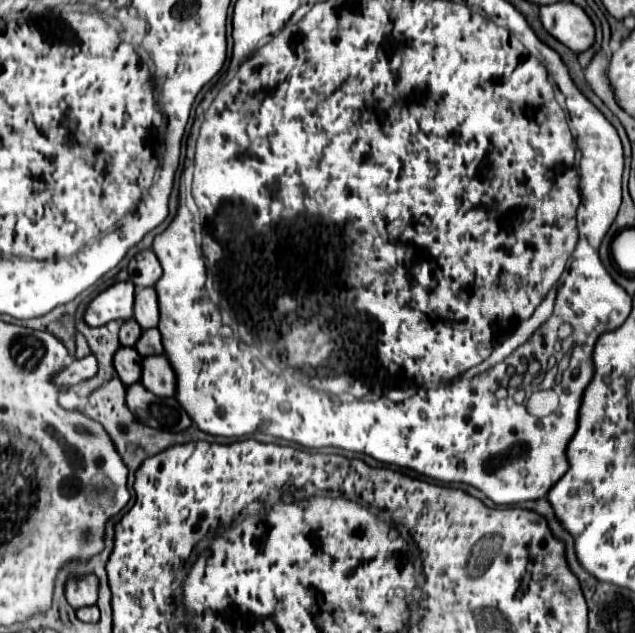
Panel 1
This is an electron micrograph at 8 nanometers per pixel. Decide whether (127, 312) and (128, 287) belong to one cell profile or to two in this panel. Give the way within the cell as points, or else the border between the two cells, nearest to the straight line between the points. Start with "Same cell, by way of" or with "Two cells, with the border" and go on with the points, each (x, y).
Same cell, by way of (126, 300)

